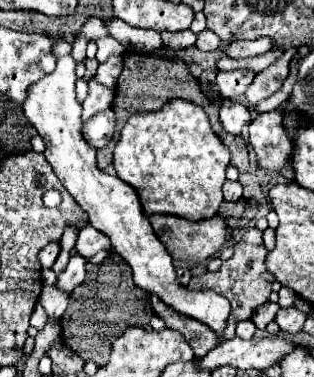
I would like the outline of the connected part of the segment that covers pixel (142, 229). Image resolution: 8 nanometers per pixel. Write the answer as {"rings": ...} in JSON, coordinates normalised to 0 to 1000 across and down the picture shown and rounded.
{"rings":[[[153,95],[166,106],[166,143],[178,149],[178,186],[96,223],[83,239],[83,265],[70,271],[76,308],[121,345],[134,371],[146,377],[140,414],[178,456],[197,493],[223,509],[223,520],[280,562],[287,594],[331,615],[357,658],[414,700],[427,721],[427,748],[465,775],[503,780],[535,812],[561,828],[631,844],[662,859],[675,875],[707,886],[713,859],[732,833],[732,801],[688,775],[605,775],[561,743],[561,716],[548,706],[548,679],[529,668],[522,647],[490,621],[471,573],[459,568],[433,504],[389,483],[376,467],[350,467],[325,456],[306,435],[306,393],[287,387],[261,361],[261,281],[242,265],[236,223],[242,223],[242,164],[229,154],[229,117],[197,95]]]}

